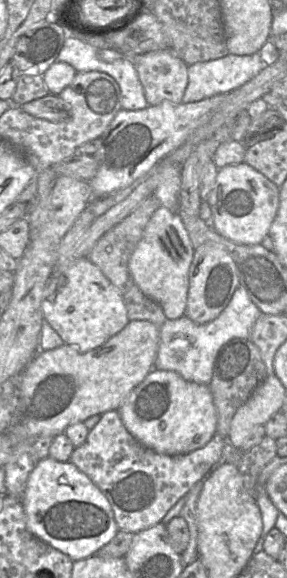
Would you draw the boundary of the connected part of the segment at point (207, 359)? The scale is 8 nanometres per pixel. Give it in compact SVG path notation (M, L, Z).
M240 285L227 307L209 323L195 323L186 315L178 319L167 319L160 327L160 344L154 368L175 371L185 380L209 385L220 349L234 338L249 339L252 328L261 314L261 310L251 300L246 289Z

